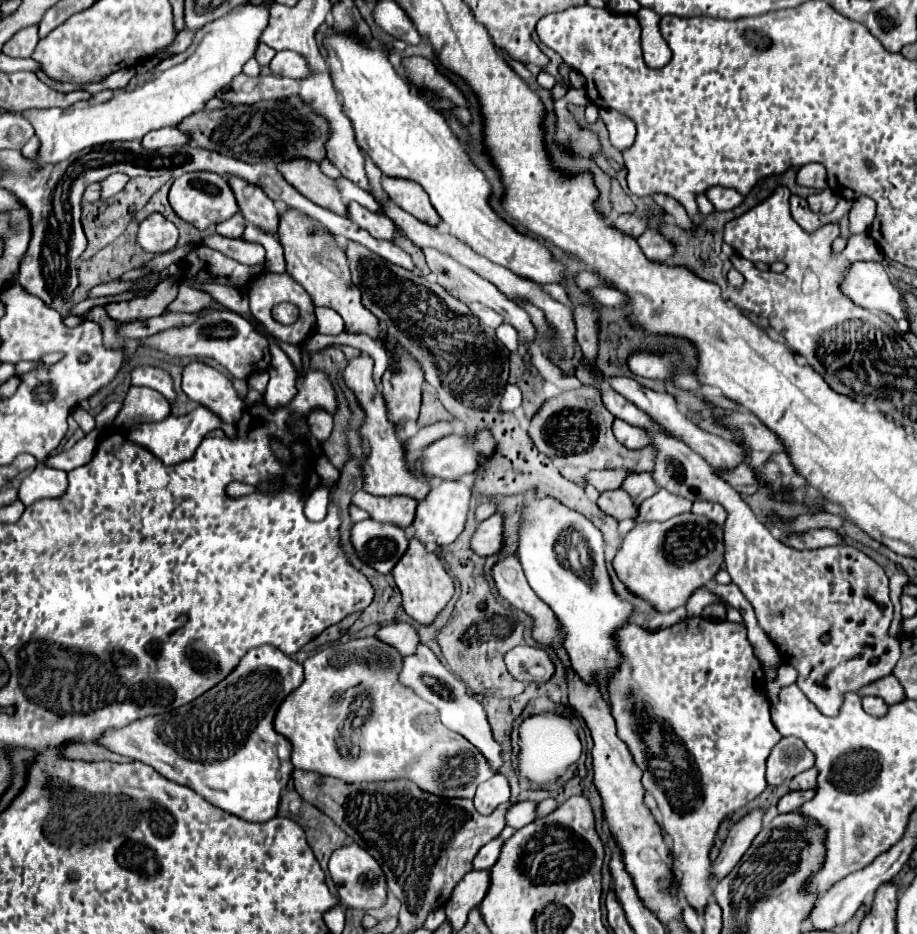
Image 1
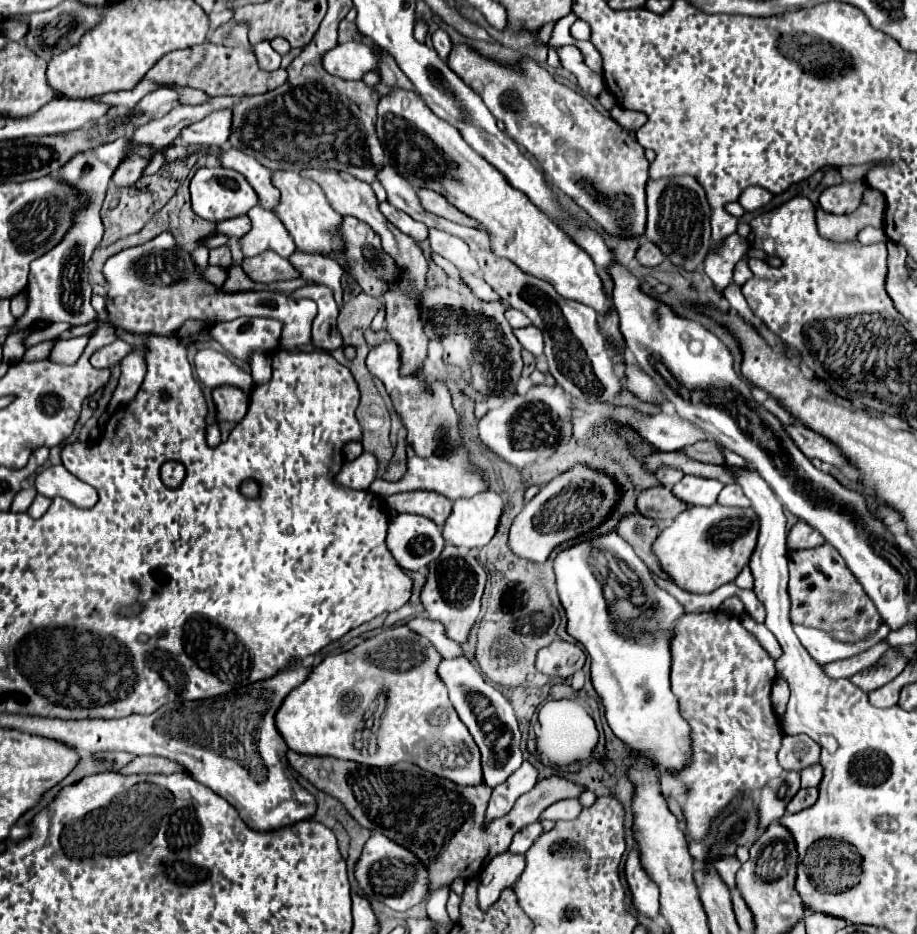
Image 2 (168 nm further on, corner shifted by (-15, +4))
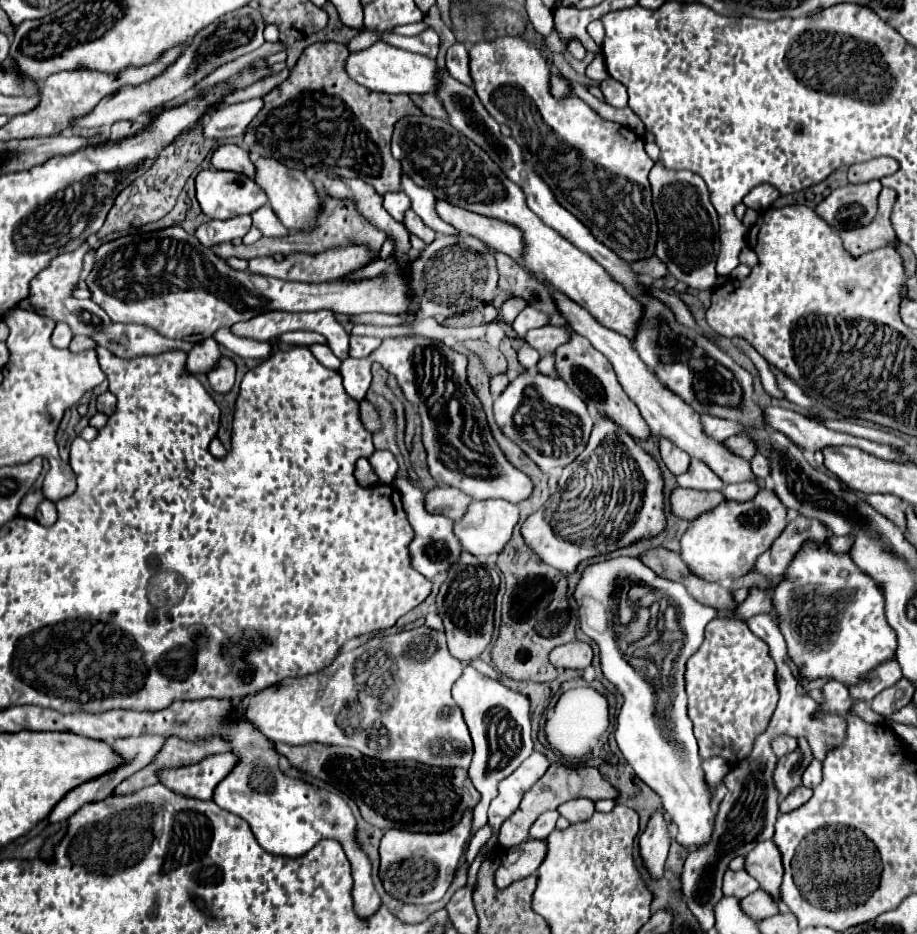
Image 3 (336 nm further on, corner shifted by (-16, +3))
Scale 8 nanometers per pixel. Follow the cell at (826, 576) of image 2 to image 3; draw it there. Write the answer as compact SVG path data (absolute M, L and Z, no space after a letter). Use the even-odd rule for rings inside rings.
M828 537L828 543L836 553L844 553L852 547L852 537Z

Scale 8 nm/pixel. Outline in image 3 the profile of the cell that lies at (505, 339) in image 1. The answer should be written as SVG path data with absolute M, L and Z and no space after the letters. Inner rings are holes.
M546 325L540 329L532 329L526 333L526 343L530 347L534 347L540 353L554 353L556 347L568 343L570 331L564 327L556 327L556 325Z

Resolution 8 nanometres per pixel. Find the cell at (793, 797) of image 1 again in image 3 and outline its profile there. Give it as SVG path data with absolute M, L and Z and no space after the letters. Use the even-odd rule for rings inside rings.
M806 787L794 789L794 791L780 803L780 813L790 813L790 811L802 807L810 797L812 797L812 789L806 789Z

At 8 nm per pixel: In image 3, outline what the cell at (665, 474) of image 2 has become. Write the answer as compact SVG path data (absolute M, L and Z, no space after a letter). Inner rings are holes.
M660 439L660 453L662 453L662 461L674 475L680 475L688 469L690 463L688 453L684 453L678 445L670 443L668 439Z

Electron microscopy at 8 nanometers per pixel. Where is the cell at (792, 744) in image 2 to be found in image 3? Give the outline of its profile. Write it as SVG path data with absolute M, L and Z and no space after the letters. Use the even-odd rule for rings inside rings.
M774 737L774 739L772 739L772 749L774 749L774 753L776 753L778 757L794 751L796 747L798 747L796 737Z

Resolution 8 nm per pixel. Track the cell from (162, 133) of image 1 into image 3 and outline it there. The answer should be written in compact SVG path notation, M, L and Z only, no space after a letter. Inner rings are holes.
M250 99L244 103L224 105L224 107L216 109L204 127L204 135L212 137L212 139L240 137L244 133L244 129L252 123L256 113L260 113L262 105L264 105L262 99Z

